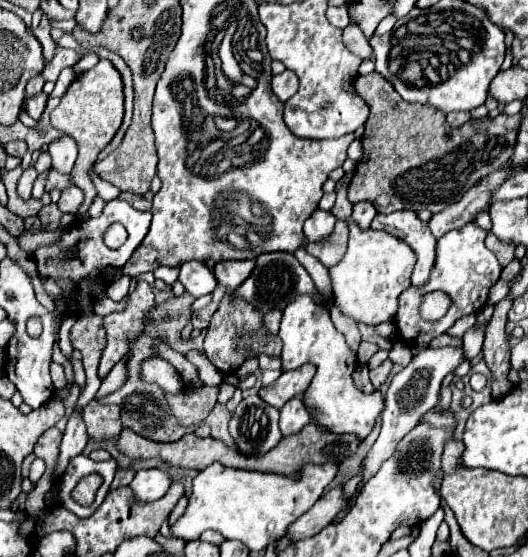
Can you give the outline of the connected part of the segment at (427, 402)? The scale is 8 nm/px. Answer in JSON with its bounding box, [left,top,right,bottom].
[362,348,464,484]

